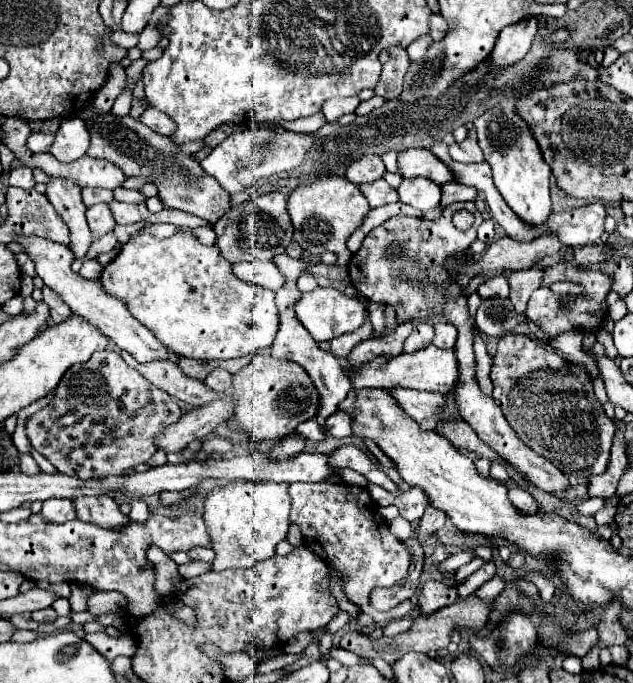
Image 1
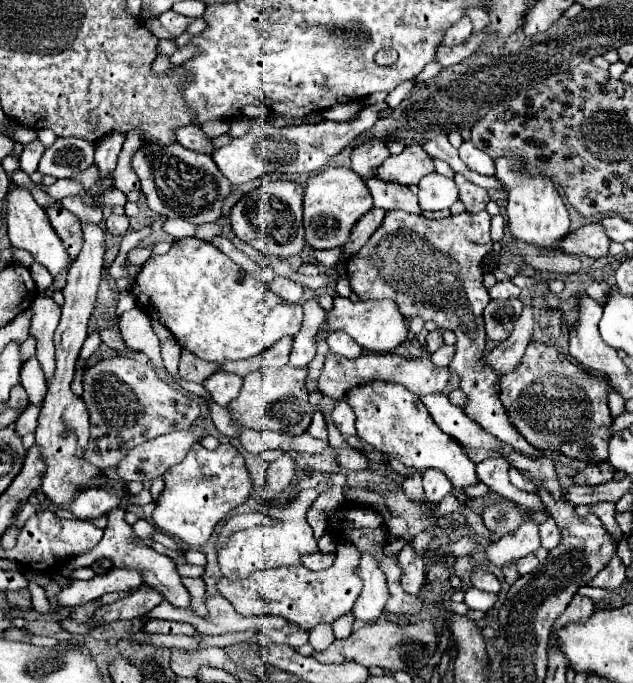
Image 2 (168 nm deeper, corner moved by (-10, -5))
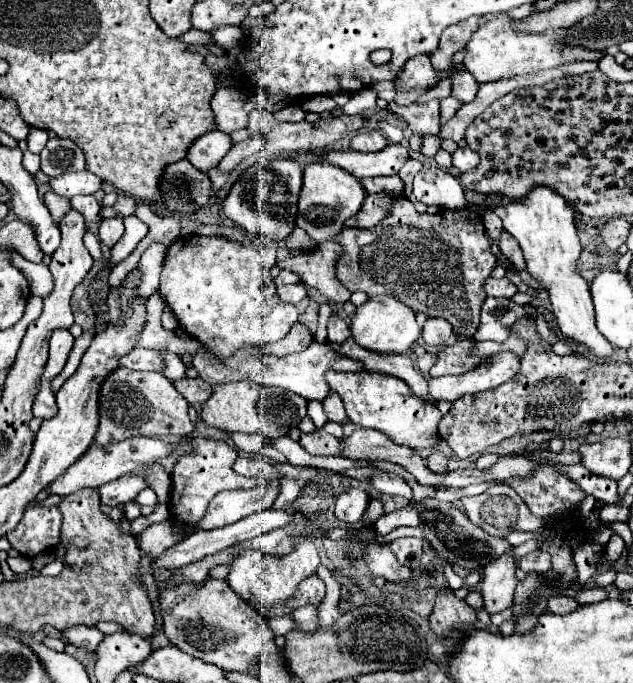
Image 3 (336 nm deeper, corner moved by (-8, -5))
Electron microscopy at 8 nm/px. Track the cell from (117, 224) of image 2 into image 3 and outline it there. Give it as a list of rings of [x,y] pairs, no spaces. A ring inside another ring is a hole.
[[[108,218],[108,220],[102,220],[100,222],[100,230],[98,230],[98,240],[112,248],[124,234],[124,224],[120,218]]]

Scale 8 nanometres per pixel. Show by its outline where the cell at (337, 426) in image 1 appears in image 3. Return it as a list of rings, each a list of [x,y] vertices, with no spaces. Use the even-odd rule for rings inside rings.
[[[328,394],[328,396],[322,400],[322,404],[324,404],[324,414],[328,416],[328,420],[338,422],[338,424],[348,422],[348,416],[346,416],[346,412],[344,412],[344,404],[342,404],[342,400],[340,400],[336,394]]]

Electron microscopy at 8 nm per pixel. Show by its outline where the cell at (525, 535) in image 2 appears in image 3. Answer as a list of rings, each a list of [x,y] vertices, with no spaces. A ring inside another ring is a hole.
[[[512,550],[510,556],[502,556],[502,560],[494,560],[494,564],[488,564],[484,568],[482,596],[484,596],[484,610],[488,614],[496,614],[512,606],[514,588],[518,584],[514,572],[516,566],[514,566]]]

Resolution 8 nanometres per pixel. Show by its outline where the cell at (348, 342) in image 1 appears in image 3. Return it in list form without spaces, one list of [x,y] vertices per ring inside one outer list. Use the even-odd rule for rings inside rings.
[[[332,314],[328,318],[328,342],[344,342],[346,338],[350,338],[348,324],[338,314]]]

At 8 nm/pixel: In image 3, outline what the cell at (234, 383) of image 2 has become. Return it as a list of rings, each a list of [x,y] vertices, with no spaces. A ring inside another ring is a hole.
[[[200,376],[176,380],[174,386],[178,392],[182,392],[182,396],[188,400],[188,404],[202,404],[210,398],[210,392],[212,392],[212,386],[206,384]]]

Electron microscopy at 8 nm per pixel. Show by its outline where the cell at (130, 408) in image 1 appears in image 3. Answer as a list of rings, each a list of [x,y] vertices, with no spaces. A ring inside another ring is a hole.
[[[118,368],[100,390],[100,428],[96,444],[110,444],[132,436],[192,436],[194,424],[188,418],[188,402],[174,384],[160,372],[136,372]]]

